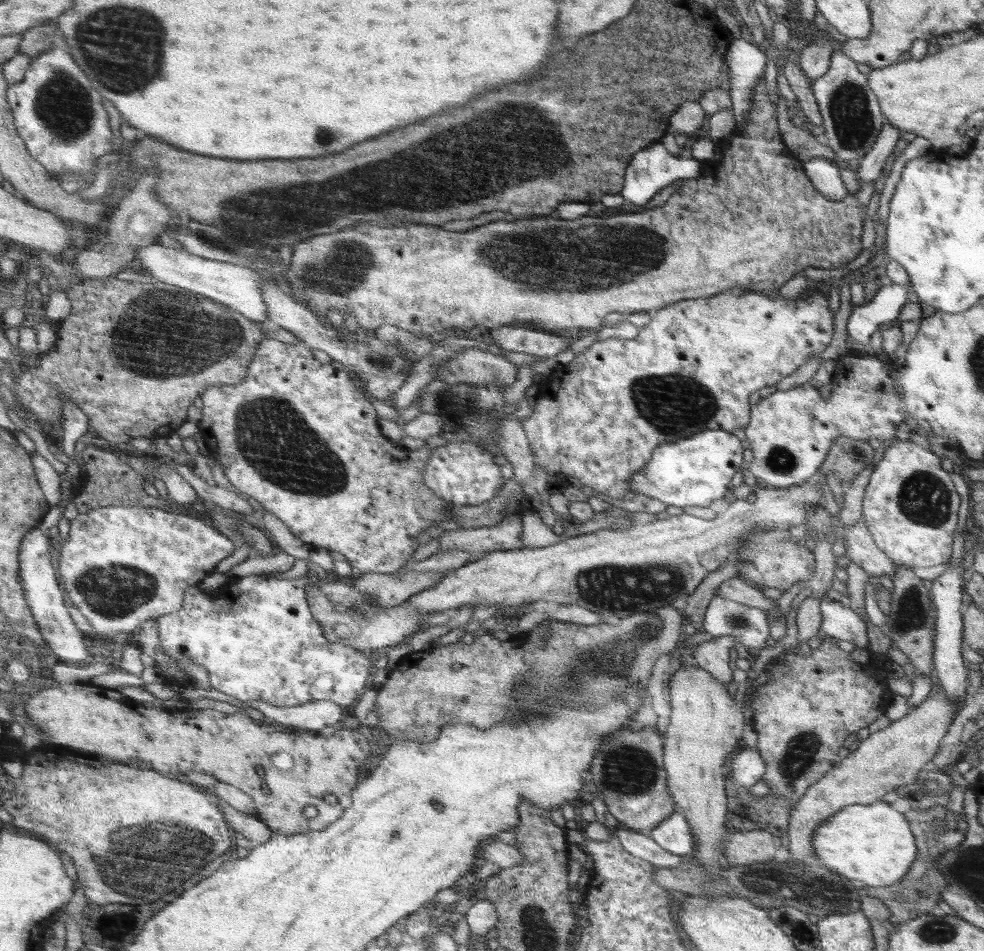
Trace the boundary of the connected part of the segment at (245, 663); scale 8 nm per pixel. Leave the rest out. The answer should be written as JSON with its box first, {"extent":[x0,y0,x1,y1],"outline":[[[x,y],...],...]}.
{"extent":[157,572,372,706],"outline":[[[307,572],[300,578],[286,579],[276,578],[272,576],[260,576],[249,575],[240,577],[238,579],[233,578],[225,586],[221,588],[221,591],[216,595],[209,595],[199,587],[198,584],[194,587],[190,587],[185,595],[184,606],[177,612],[171,615],[164,615],[157,621],[160,625],[161,641],[164,650],[172,655],[177,660],[183,658],[191,658],[196,663],[204,666],[209,675],[211,686],[216,690],[222,691],[230,696],[234,696],[242,701],[262,701],[274,706],[298,706],[299,704],[306,704],[307,702],[314,702],[319,700],[329,700],[342,706],[350,705],[350,702],[354,702],[358,698],[358,692],[366,686],[366,680],[370,676],[370,668],[372,668],[372,662],[368,660],[368,654],[366,650],[356,650],[347,644],[341,644],[340,642],[330,641],[324,635],[324,628],[322,624],[318,624],[317,620],[313,619],[309,604],[307,603],[307,585],[308,584],[321,584],[321,582],[332,583],[334,580],[341,580],[344,584],[352,585],[355,579],[362,574],[356,574],[350,577],[340,577],[333,573],[328,573],[326,577],[319,577],[311,575]]]}

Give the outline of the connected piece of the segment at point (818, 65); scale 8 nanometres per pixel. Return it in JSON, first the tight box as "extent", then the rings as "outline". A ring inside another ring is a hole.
{"extent":[798,30,836,82],"outline":[[[815,30],[814,44],[798,51],[800,68],[812,82],[829,69],[836,42],[828,32]]]}

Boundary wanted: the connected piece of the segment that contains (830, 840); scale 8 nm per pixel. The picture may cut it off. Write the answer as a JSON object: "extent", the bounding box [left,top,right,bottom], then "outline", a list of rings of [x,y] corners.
{"extent":[812,800,918,888],"outline":[[[882,800],[868,806],[853,804],[850,807],[844,807],[838,814],[820,824],[812,838],[812,845],[815,849],[815,858],[821,860],[822,865],[848,880],[858,880],[856,883],[876,888],[889,887],[894,882],[898,882],[912,866],[918,852],[906,818]]]}

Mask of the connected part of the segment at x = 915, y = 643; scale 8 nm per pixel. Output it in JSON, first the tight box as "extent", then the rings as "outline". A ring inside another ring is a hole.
{"extent":[885,564,937,675],"outline":[[[897,564],[892,576],[894,592],[892,594],[892,607],[890,608],[890,619],[885,623],[885,630],[890,634],[891,646],[902,650],[914,669],[922,675],[932,672],[932,634],[934,630],[934,618],[937,618],[935,604],[930,604],[930,594],[922,586],[922,579],[912,574],[911,567]]]}

